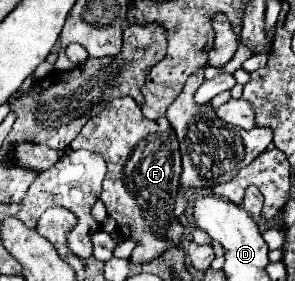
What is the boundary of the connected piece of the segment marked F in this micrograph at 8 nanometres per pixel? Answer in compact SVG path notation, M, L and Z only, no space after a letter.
M117 98L87 120L69 148L85 148L105 160L107 174L99 198L109 210L109 216L117 220L121 236L137 242L131 254L133 264L149 262L167 248L181 244L183 226L173 216L173 204L179 192L181 156L175 130L167 118L147 120L131 98Z

